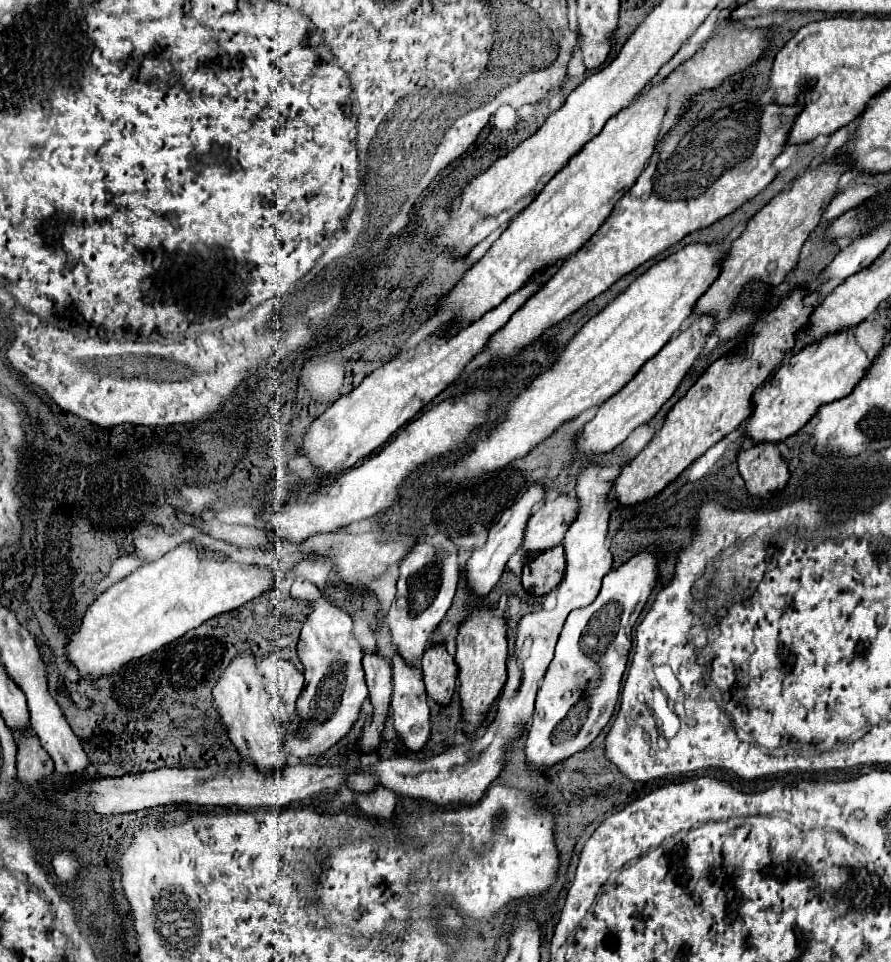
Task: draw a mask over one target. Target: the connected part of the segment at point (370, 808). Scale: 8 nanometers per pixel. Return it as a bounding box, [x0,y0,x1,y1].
[355,788,397,820]

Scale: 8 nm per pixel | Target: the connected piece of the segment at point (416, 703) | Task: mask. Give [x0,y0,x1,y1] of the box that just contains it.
[393,656,431,752]

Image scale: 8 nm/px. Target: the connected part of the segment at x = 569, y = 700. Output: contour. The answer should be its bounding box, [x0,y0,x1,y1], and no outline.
[525,548,663,766]

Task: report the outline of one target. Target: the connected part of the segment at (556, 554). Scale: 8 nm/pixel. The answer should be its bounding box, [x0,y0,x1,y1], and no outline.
[523,548,565,596]

